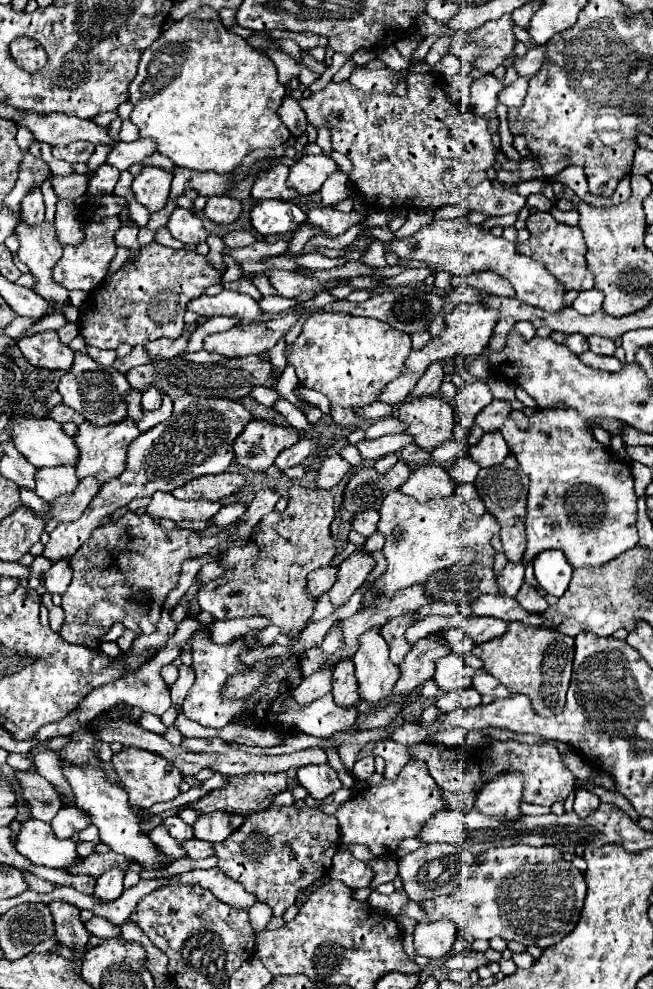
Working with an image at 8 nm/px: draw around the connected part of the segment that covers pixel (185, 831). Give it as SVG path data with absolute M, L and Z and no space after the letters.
M166 817L164 819L164 825L166 829L170 831L170 835L174 839L178 839L178 843L182 843L184 839L192 839L194 833L192 833L192 825L186 825L180 817Z

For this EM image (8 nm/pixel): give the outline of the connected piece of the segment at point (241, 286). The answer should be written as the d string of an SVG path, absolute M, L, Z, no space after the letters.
M242 279L242 281L232 281L232 283L224 283L224 289L234 289L234 291L242 291L242 293L248 293L252 295L256 301L262 297L258 293L258 289L248 281L248 279Z

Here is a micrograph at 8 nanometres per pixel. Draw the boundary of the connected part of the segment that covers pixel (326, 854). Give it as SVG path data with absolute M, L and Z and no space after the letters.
M294 801L288 807L268 807L266 811L258 811L246 817L240 829L236 829L224 843L214 843L218 869L234 881L240 881L250 893L272 907L276 917L282 917L284 911L294 905L296 893L308 885L312 885L320 875L326 875L332 867L332 857L340 849L340 827L338 819L322 813L320 809L304 805L304 801Z

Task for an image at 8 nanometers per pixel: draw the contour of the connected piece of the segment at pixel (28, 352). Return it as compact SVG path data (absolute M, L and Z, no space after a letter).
M56 331L26 335L18 341L18 347L32 365L42 369L68 371L68 365L72 365L74 359L74 351L58 339Z

